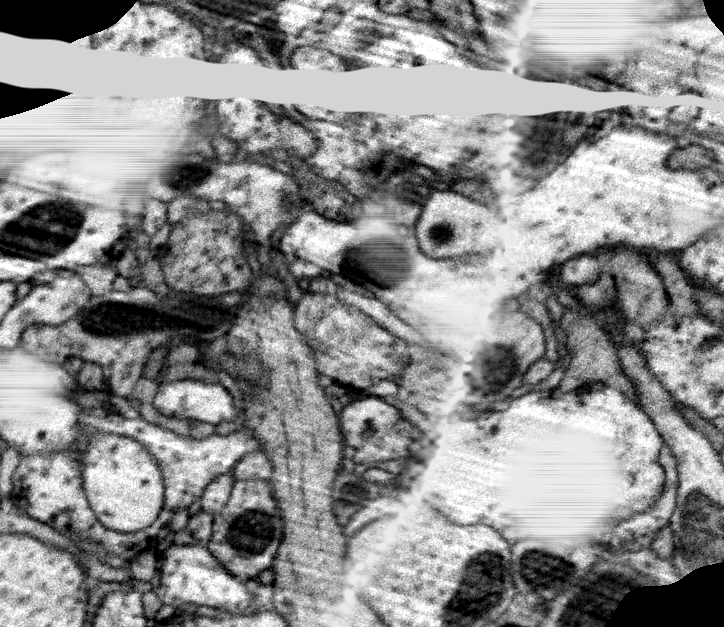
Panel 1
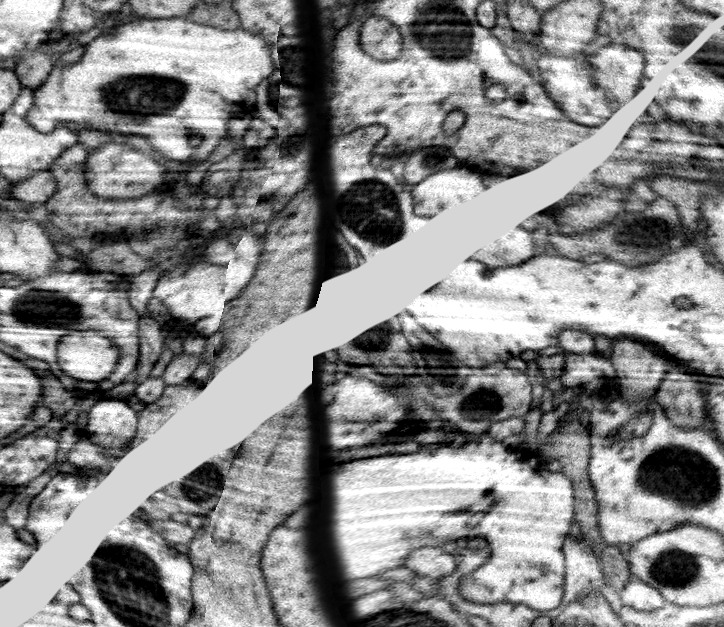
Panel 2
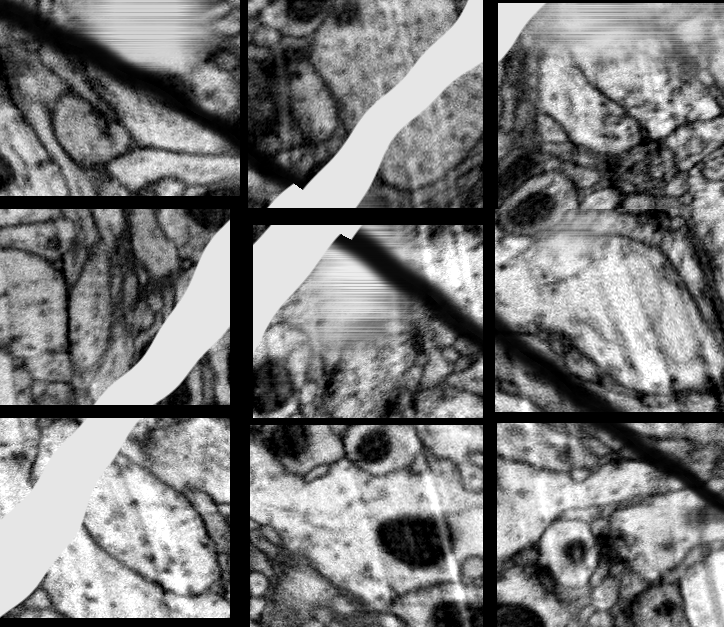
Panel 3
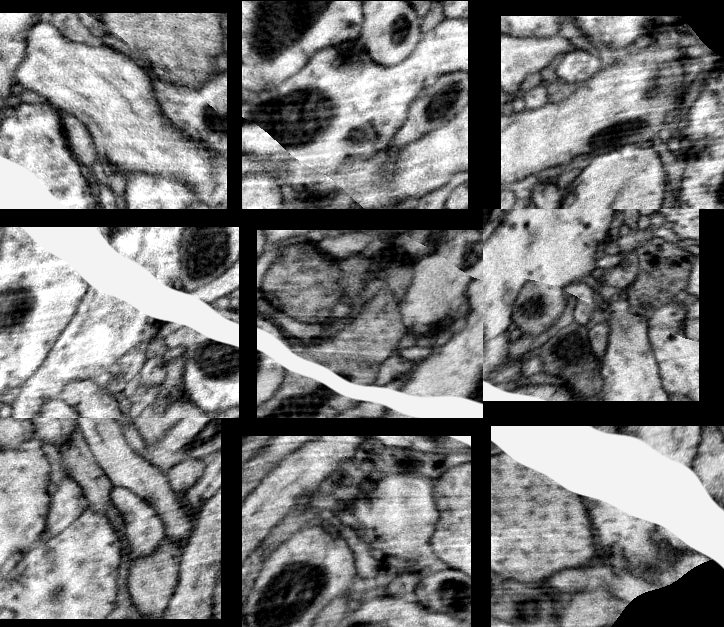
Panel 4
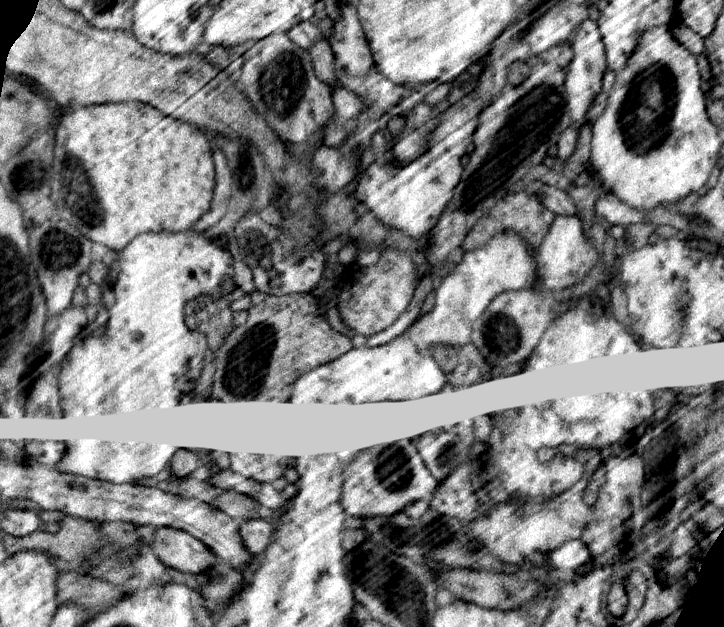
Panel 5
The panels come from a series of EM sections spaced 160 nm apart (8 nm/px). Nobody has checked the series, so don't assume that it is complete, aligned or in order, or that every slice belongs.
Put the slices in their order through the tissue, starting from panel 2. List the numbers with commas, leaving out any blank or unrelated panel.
2, 1, 5, 3, 4

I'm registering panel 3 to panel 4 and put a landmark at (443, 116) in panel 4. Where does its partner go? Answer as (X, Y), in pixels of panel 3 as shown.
(579, 449)

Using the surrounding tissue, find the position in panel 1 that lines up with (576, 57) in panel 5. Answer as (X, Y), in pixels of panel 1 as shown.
(39, 327)

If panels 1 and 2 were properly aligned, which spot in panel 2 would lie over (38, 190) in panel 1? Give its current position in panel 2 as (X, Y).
(148, 58)

